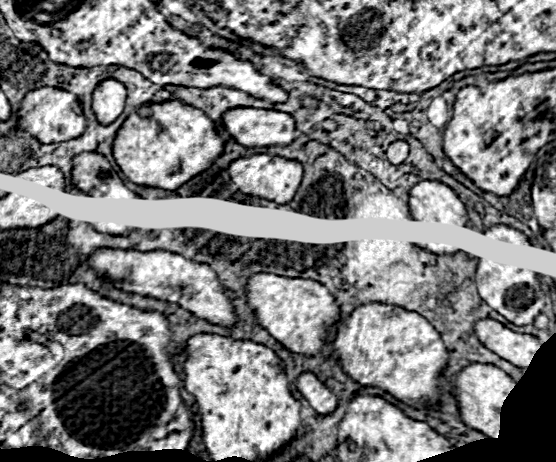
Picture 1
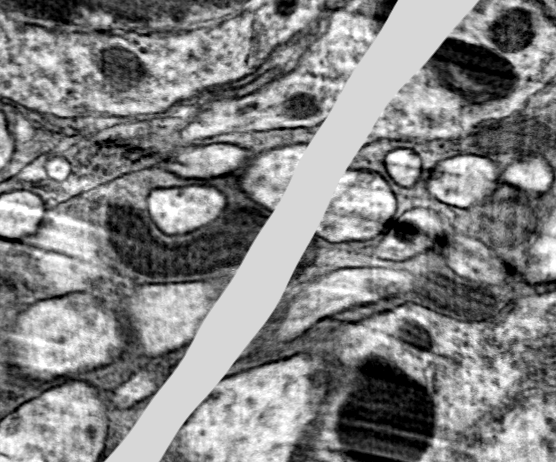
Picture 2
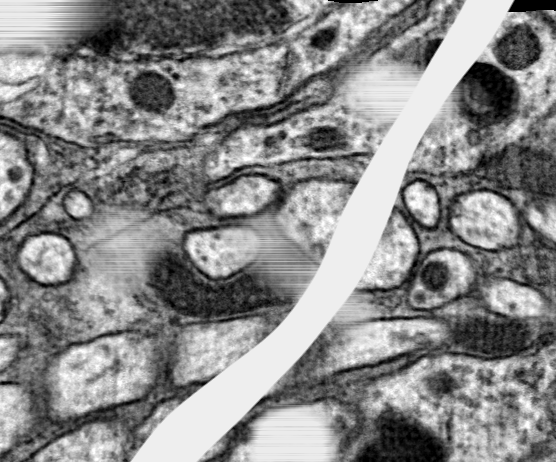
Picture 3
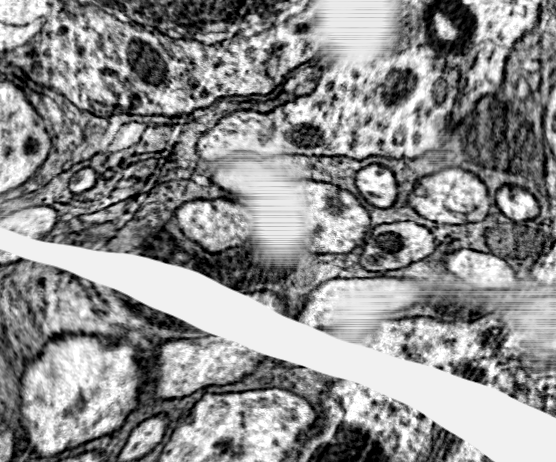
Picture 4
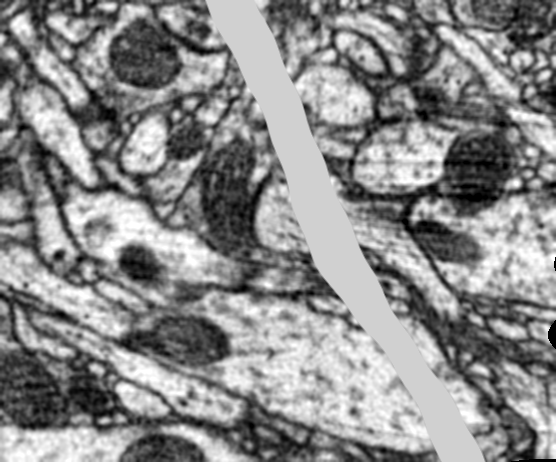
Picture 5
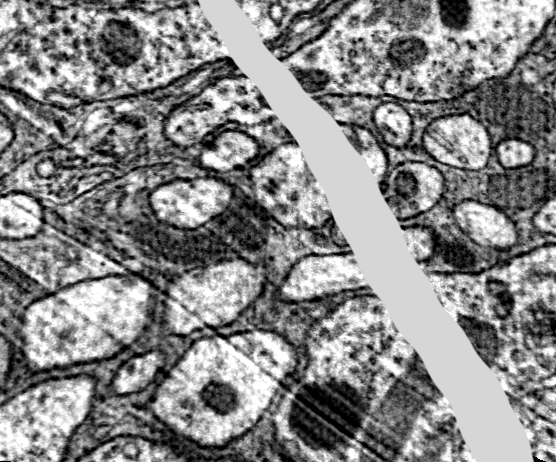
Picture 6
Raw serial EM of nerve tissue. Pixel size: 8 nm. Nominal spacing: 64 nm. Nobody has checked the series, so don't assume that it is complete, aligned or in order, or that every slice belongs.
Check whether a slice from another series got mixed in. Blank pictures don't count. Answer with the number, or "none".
5

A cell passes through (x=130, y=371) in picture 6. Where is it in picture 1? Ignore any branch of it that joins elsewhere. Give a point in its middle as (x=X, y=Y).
(x=318, y=396)

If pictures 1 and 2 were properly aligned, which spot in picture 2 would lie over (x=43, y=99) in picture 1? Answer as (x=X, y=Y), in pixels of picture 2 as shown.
(x=470, y=164)

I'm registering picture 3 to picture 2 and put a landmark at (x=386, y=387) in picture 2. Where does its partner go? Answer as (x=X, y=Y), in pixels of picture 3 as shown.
(x=397, y=436)

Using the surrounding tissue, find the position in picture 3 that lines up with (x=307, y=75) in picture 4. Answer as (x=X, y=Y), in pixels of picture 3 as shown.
(x=318, y=86)

